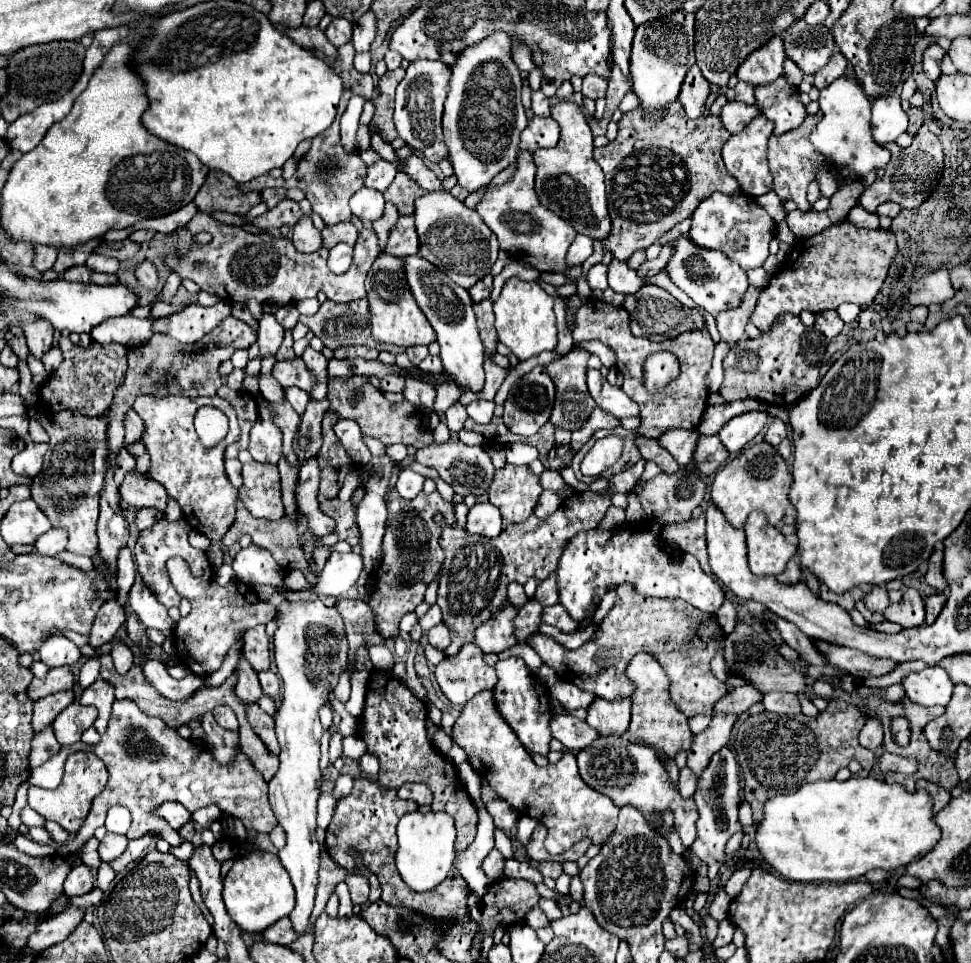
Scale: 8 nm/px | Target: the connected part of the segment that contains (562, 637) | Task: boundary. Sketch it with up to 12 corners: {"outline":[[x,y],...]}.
{"outline":[[540,624],[544,636],[554,638],[566,650],[576,650],[592,638],[596,626],[562,634],[550,624]]}

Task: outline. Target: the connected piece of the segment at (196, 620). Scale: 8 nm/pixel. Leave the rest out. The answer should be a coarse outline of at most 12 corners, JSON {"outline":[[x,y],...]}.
{"outline":[[166,568],[192,604],[174,630],[176,656],[204,678],[274,606],[254,588]]}

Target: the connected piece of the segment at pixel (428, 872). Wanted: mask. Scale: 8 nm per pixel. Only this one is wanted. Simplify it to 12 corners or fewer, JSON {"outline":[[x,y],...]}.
{"outline":[[442,812],[398,822],[396,868],[414,892],[452,870],[454,822]]}

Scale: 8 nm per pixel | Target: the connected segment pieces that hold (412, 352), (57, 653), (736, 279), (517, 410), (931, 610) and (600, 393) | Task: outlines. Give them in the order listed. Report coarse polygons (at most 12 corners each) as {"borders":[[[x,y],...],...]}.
{"borders":[[[410,346],[406,350],[414,366],[428,356],[426,346]],[[50,636],[40,648],[48,668],[72,666],[78,646],[66,636]],[[672,238],[664,272],[710,314],[736,308],[746,272],[724,252]],[[536,366],[504,402],[504,424],[532,436],[550,420],[554,382]],[[942,592],[926,598],[926,624],[938,618],[946,596]],[[588,370],[588,392],[614,418],[640,416],[640,408],[600,370]]]}

